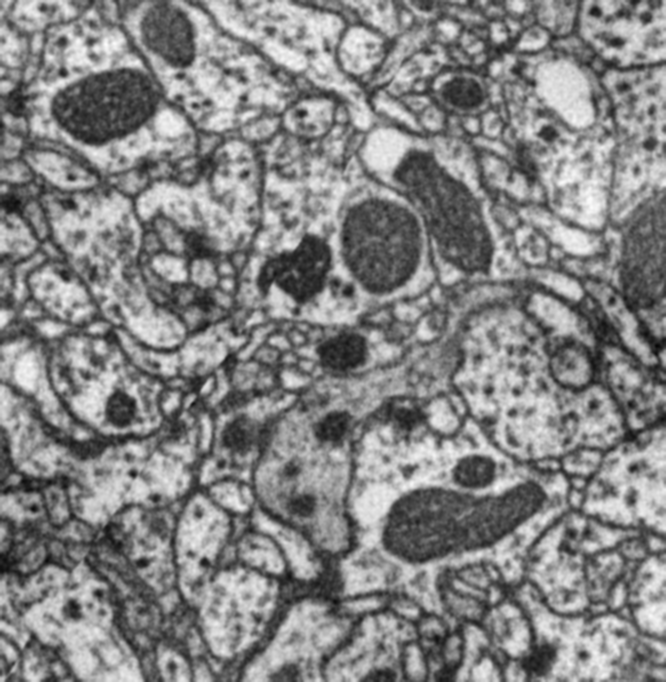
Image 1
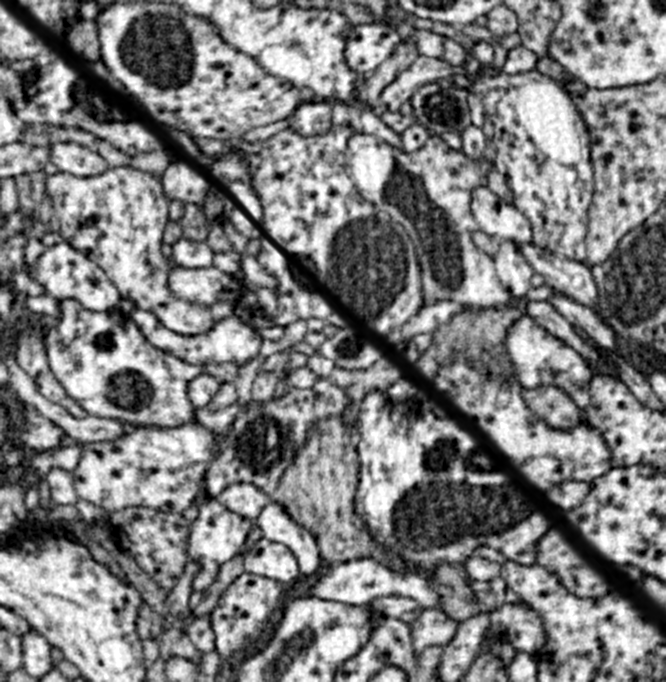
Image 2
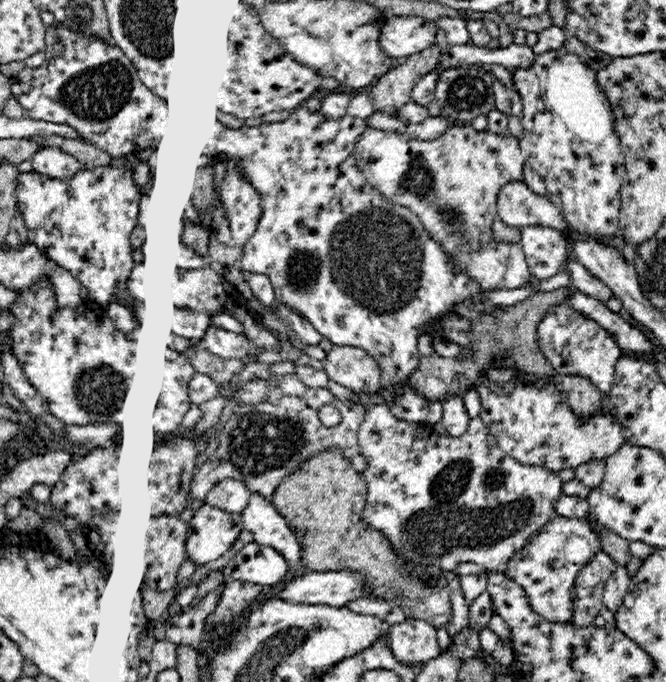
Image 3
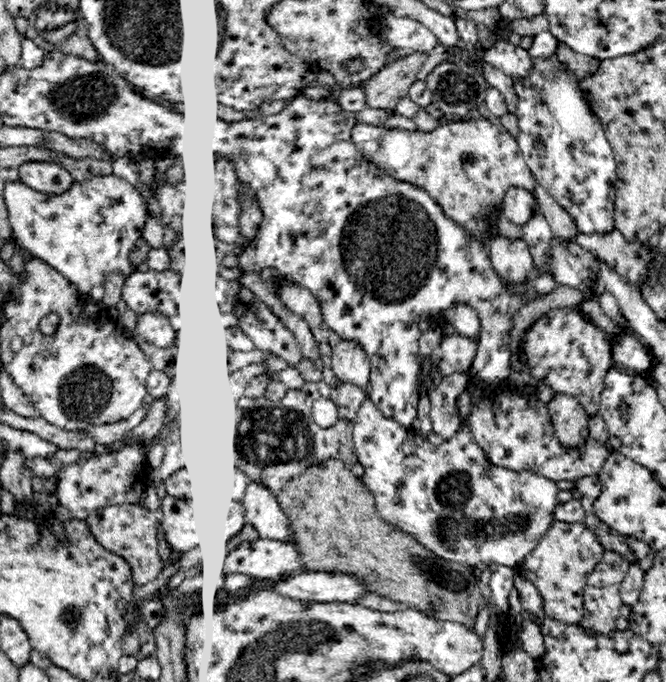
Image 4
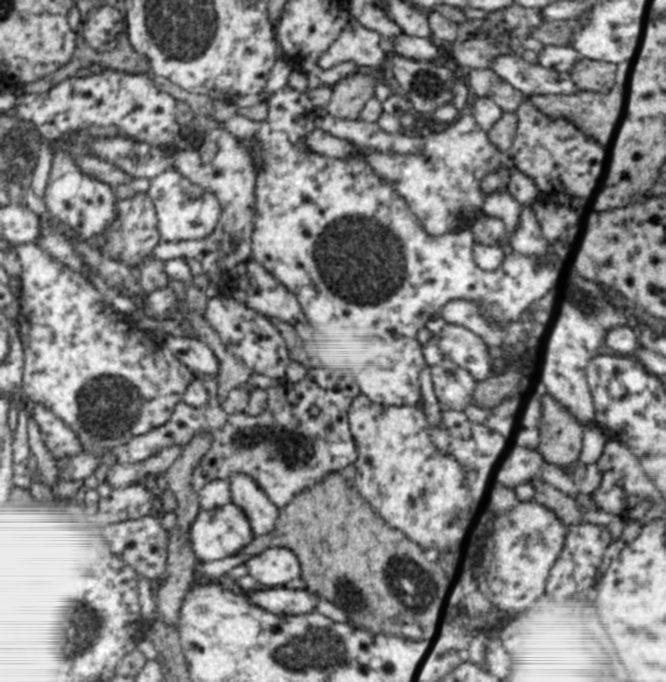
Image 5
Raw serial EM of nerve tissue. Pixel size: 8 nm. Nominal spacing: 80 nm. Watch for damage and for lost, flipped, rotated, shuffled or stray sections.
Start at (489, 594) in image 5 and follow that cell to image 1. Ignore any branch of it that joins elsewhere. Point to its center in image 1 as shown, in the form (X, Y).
(557, 563)

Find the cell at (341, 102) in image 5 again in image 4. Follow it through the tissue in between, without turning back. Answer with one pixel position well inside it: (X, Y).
(393, 83)

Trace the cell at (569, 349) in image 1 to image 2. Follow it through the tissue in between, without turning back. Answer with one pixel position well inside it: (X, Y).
(551, 403)

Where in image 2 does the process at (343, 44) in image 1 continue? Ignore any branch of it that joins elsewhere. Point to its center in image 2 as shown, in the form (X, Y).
(367, 46)

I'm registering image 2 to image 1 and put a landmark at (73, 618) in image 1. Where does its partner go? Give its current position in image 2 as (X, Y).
(79, 616)

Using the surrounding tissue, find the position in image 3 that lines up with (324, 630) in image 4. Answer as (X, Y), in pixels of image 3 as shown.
(306, 633)

